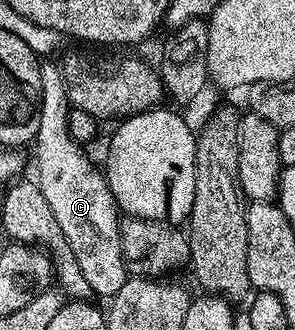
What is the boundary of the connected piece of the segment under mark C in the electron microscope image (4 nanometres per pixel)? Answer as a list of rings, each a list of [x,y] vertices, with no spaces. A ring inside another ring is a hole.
[[[47,61],[39,68],[41,73],[41,101],[39,102],[39,124],[33,140],[35,147],[35,171],[41,193],[45,193],[45,201],[49,201],[49,209],[53,209],[53,217],[57,217],[57,225],[61,225],[61,233],[65,233],[65,241],[69,241],[69,249],[73,249],[73,257],[77,257],[77,265],[81,265],[81,274],[89,282],[92,292],[104,299],[117,293],[129,277],[125,257],[121,253],[121,233],[119,221],[121,212],[115,202],[113,193],[107,184],[107,176],[91,164],[91,159],[82,151],[81,143],[70,135],[67,118],[72,109],[67,96],[67,86],[63,80],[63,68],[58,62]]]

